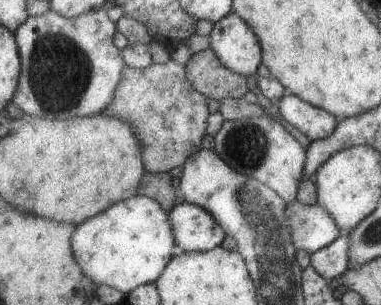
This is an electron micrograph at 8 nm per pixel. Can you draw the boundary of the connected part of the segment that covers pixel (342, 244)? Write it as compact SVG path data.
M341 233L333 243L311 254L310 266L335 284L349 268L349 235Z

